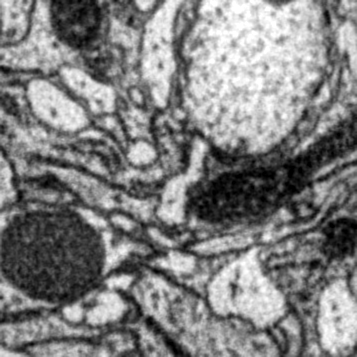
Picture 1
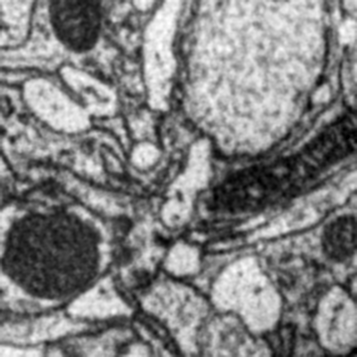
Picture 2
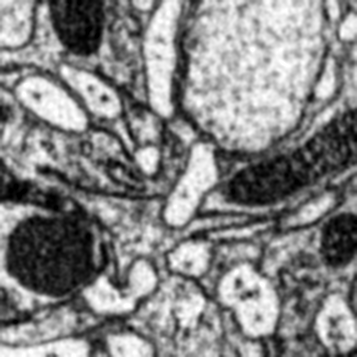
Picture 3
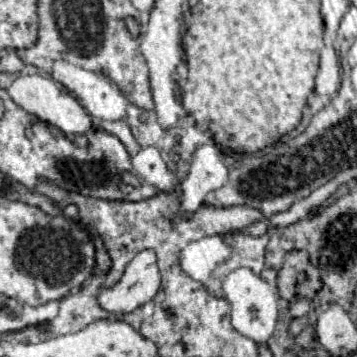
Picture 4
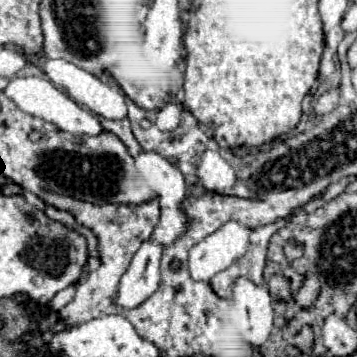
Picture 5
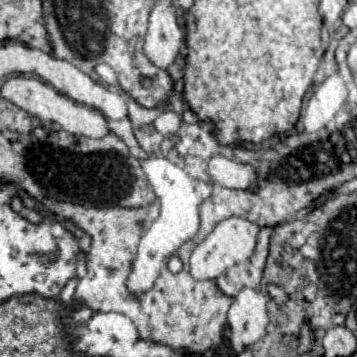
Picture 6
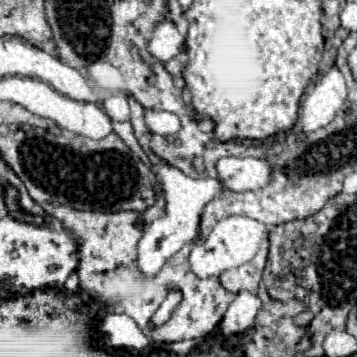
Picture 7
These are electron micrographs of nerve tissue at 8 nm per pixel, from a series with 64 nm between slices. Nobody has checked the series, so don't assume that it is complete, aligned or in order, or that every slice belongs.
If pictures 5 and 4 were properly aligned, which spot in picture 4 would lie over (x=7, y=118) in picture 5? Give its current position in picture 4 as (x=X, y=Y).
(x=7, y=118)

